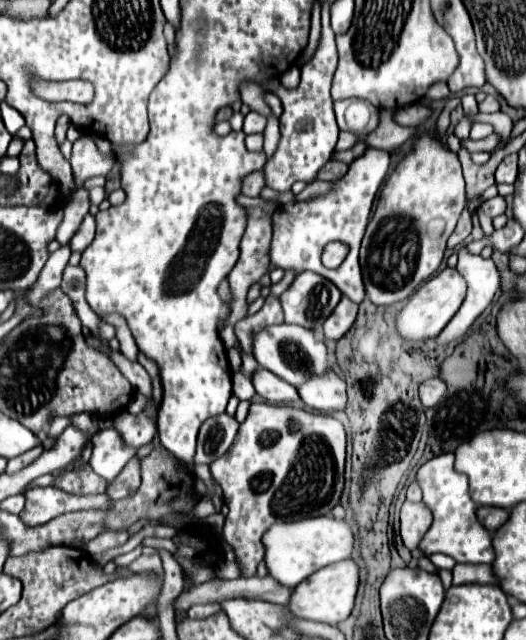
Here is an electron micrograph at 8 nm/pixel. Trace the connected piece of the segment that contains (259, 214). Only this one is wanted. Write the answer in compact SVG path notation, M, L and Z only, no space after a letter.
M247 209L249 211L249 223L243 235L243 243L241 243L241 257L237 261L237 265L233 267L233 271L229 273L229 287L231 287L231 313L229 319L225 323L225 329L219 333L225 349L235 347L237 343L237 335L235 335L235 323L241 321L247 315L247 291L249 287L261 279L261 275L265 275L269 271L269 243L271 243L271 217L269 213L261 211L261 209Z

